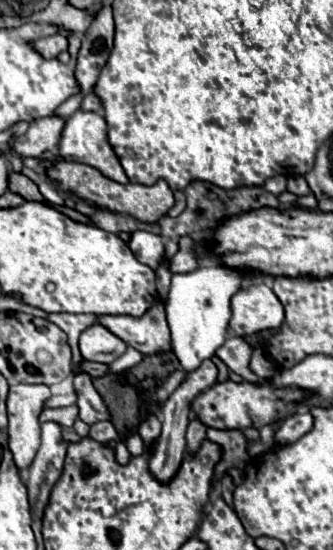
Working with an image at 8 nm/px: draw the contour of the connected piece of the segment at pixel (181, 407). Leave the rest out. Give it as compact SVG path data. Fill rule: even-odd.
M206 359L198 369L194 371L186 371L186 377L184 381L178 385L178 389L166 399L166 403L162 405L162 413L164 413L164 425L162 425L162 435L156 443L156 449L154 449L154 455L148 463L148 469L150 469L150 475L160 481L160 483L170 483L182 461L184 461L184 455L186 455L186 427L188 427L188 421L190 421L190 401L204 389L204 387L210 387L214 381L216 381L216 365ZM214 373L214 379L210 379L210 375Z

